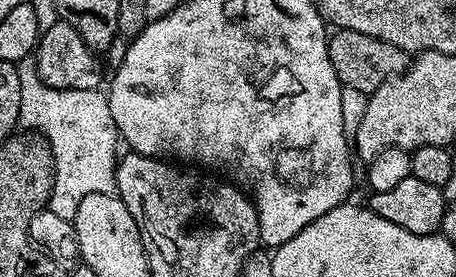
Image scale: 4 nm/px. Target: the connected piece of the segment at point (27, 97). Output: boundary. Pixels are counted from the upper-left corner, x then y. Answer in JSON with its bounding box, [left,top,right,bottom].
[19,61,118,220]

